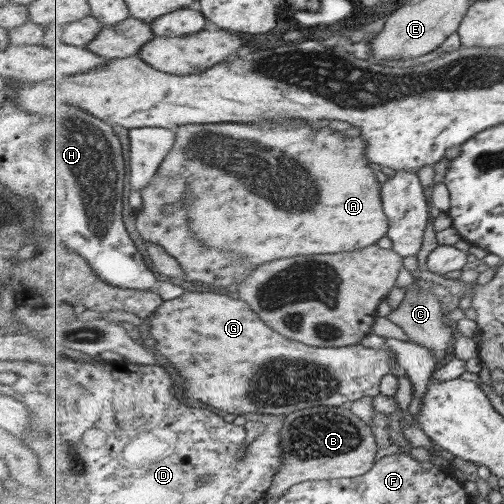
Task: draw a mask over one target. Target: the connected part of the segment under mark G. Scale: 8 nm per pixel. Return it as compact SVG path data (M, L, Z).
M184 292L181 296L164 301L164 303L155 310L155 314L149 318L148 333L157 344L154 348L167 359L169 365L174 367L183 379L183 393L185 397L199 400L199 404L209 405L216 409L221 409L225 413L239 416L245 413L265 414L265 415L289 415L298 410L309 409L314 407L342 407L353 404L355 400L367 398L367 396L377 396L379 394L379 386L381 380L385 378L385 374L392 374L393 364L397 362L395 356L397 354L391 349L373 349L365 347L361 343L348 347L316 347L302 343L301 341L290 339L283 336L277 329L271 328L261 317L251 308L248 302L243 299L231 298L225 294L204 293L204 292Z

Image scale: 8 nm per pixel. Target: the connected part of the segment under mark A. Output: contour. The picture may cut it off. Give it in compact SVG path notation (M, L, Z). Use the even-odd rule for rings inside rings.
M283 120L283 124L273 124L271 128L263 128L257 124L237 124L237 122L221 122L221 124L187 124L177 126L175 134L175 145L167 158L163 160L159 173L161 175L185 174L189 178L189 186L193 186L191 196L199 196L199 202L193 206L193 226L191 231L209 247L239 250L247 256L253 256L257 264L271 262L277 258L289 258L289 256L311 256L311 255L333 255L343 252L355 252L361 248L367 248L377 244L381 238L388 236L390 222L387 213L384 211L384 198L381 196L381 184L373 174L373 168L369 168L367 158L367 142L363 136L345 137L343 132L333 131L328 126L316 127L315 124L301 124L303 120Z

